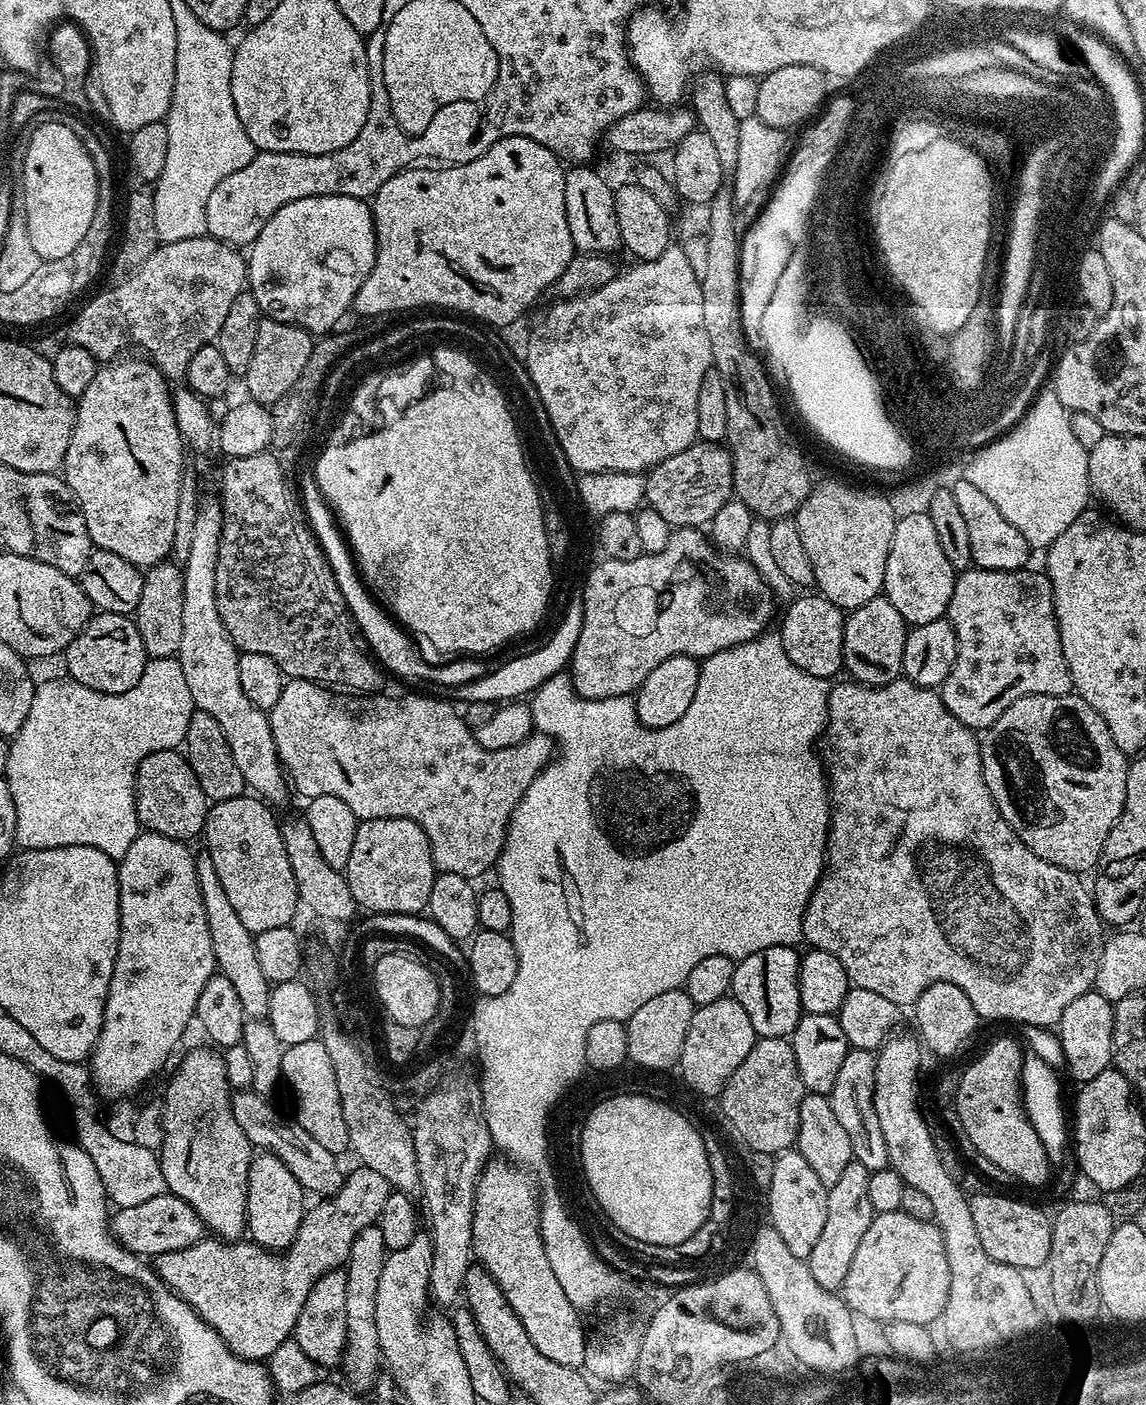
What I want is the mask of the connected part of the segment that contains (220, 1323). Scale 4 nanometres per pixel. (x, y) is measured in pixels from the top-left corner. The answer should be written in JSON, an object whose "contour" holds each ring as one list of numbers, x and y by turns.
{"contour":[[356,1166,349,1176,347,1173,343,1177,337,1192,305,1211,296,1241,288,1249,279,1252,251,1242,225,1242,219,1238,205,1238,182,1250,170,1250,156,1256,154,1267,160,1279,220,1335,222,1342,226,1342,234,1355,241,1356,244,1360,264,1362,295,1333,298,1314,302,1314,302,1306,318,1278,347,1265,355,1236,363,1227,379,1221,389,1191,382,1174,374,1174,374,1170]]}

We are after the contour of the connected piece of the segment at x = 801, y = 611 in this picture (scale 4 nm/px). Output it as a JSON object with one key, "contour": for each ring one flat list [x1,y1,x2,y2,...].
{"contour":[[800,594,800,597,784,612,784,621,778,627,778,635,786,650,786,658,806,674,828,680,844,667,845,609,838,607,819,594]]}

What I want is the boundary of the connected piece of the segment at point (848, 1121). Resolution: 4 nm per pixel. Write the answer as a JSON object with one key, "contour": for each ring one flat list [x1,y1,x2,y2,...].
{"contour":[[852,1048,846,1054,846,1062,842,1062,842,1070,838,1072,838,1078,834,1080,831,1092,827,1093,830,1106,834,1106,834,1115,838,1117,838,1123,846,1130,850,1138,850,1150,852,1158,869,1169,871,1173,888,1167,888,1155,886,1154,886,1138,882,1138,882,1126,878,1126,878,1114,874,1110,874,1086,876,1085,876,1052]]}

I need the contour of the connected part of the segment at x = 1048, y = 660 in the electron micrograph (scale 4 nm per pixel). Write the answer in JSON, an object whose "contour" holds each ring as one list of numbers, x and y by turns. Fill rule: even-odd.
{"contour":[[973,566,963,569,954,582,954,594,950,594,946,619,954,626,958,654,939,694,950,714,970,729,991,728,993,722,1023,696,1067,696,1073,691,1070,670,1062,654,1052,583,1043,571,1028,571,1007,572]]}

